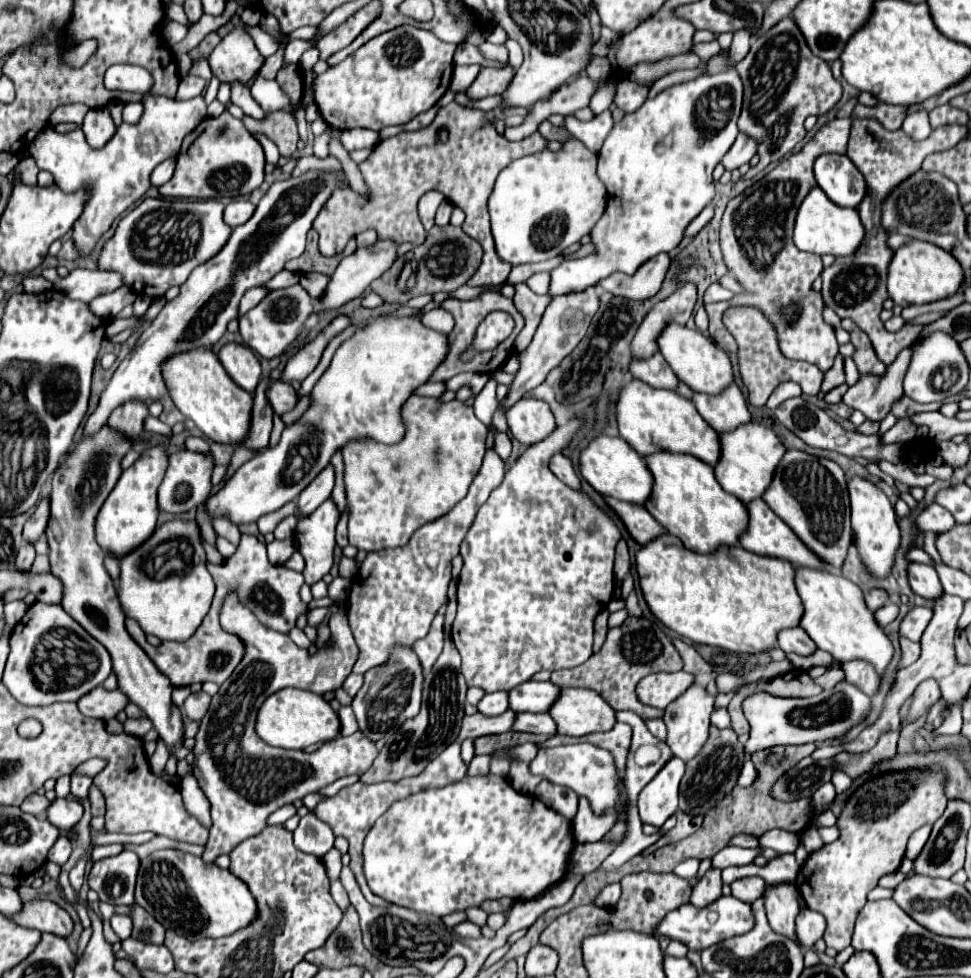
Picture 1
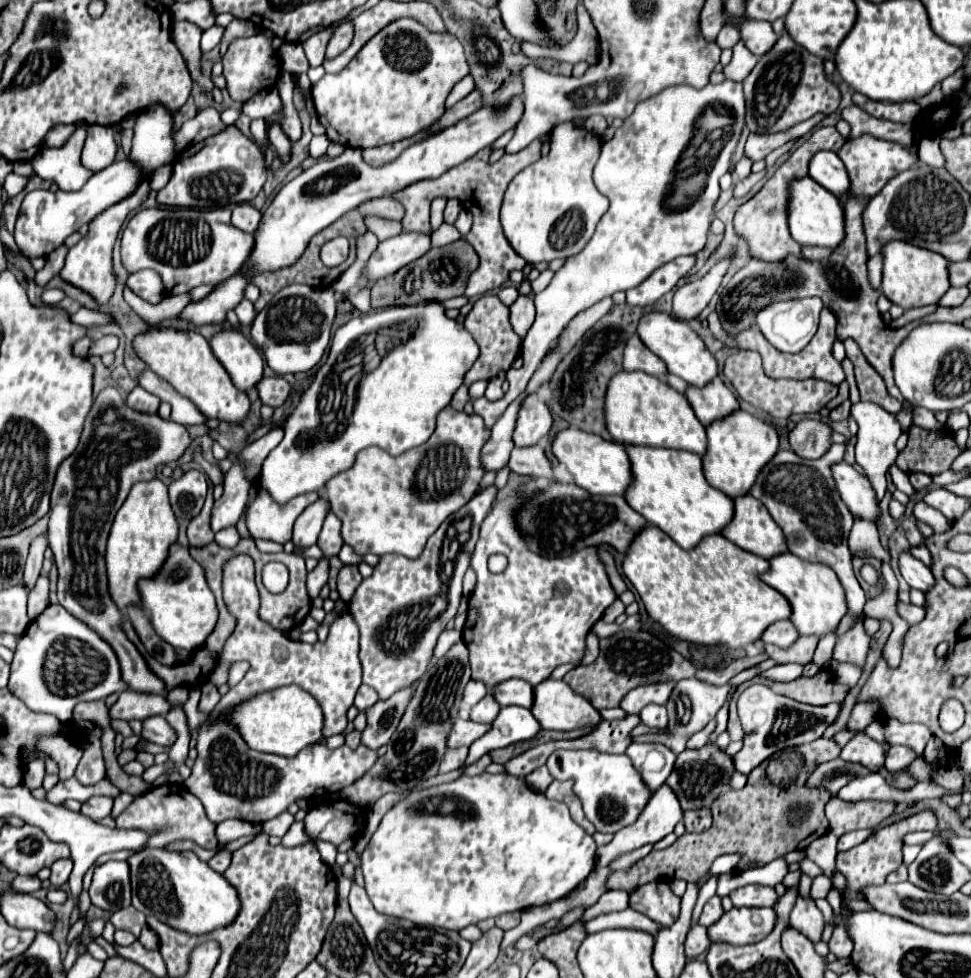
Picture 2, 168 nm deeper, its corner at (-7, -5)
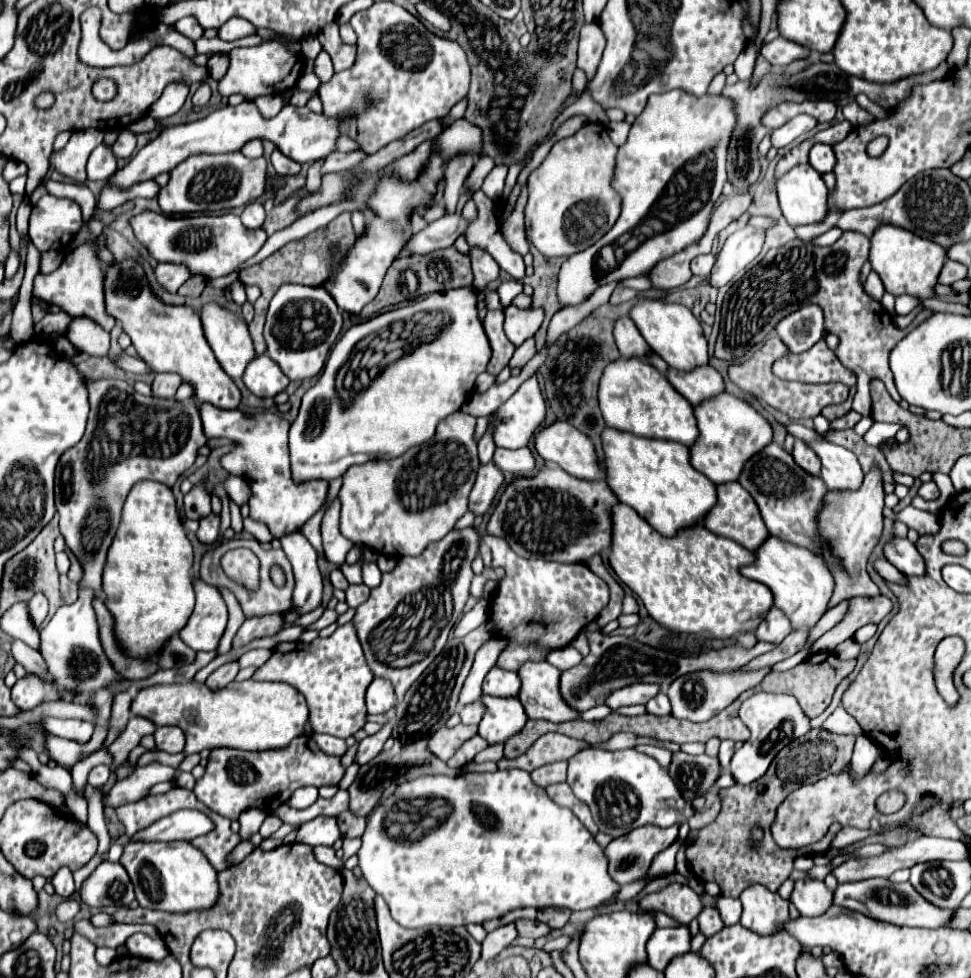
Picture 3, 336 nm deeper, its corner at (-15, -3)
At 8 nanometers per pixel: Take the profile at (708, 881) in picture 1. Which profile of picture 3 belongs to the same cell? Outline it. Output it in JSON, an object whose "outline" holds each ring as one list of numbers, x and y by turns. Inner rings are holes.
{"outline":[[706,906,700,914,698,914,698,926,700,926,700,932,710,938,714,936,716,932,720,932,724,928,722,920,720,920,720,914,716,912,716,908,712,906]]}

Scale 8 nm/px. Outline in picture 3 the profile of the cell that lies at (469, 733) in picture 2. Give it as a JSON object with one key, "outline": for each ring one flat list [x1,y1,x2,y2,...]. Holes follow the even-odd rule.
{"outline":[[458,724,454,728,440,728,436,734,432,734,432,738,428,738,428,750,432,750,432,754,436,754,436,758,440,758,442,762,448,762,448,758,464,744,464,740,472,738,476,732,476,726,466,724]]}

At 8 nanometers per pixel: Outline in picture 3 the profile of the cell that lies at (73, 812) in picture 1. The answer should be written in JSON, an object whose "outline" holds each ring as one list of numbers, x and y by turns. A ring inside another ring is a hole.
{"outline":[[150,762,146,766,136,766,126,778,118,780,110,794,104,798,104,806,118,808,120,804,138,802,150,794,150,788,158,782,170,782,176,778,176,770,158,762]]}

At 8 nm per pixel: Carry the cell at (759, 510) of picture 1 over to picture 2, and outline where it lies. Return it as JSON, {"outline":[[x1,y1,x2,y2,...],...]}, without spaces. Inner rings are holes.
{"outline":[[746,494,734,498,734,504,734,520,724,528,724,536,728,540,732,540,742,550,762,556,766,560,788,552,782,528,772,520,760,500]]}

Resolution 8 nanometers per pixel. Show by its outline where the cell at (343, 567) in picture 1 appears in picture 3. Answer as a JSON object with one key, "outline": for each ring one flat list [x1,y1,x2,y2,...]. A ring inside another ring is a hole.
{"outline":[[360,584,360,586,350,586,346,590,346,604,350,608,358,608,370,594,370,588,366,584]]}

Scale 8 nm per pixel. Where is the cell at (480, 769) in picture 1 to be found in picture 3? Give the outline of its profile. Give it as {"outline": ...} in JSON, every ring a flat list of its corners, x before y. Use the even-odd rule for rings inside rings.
{"outline":[[492,744,492,746,488,746,486,750,482,750,476,758,474,758,474,762,488,762,488,760,492,760,492,762,498,762,498,760,502,760,502,750,504,750,504,744]]}

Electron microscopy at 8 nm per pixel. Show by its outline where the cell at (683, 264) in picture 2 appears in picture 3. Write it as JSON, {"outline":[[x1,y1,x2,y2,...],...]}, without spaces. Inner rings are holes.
{"outline":[[706,254,706,256,698,256,698,258,694,258,692,264,690,264,692,274,696,274,696,276,710,276,710,270,712,270,714,262,716,262,716,258,714,258,712,254]]}

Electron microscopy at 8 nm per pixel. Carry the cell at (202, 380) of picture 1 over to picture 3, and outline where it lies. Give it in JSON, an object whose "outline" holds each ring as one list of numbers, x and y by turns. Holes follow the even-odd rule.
{"outline":[[126,258,120,262,114,260,110,266,104,268,104,302,108,314,130,336,138,356,154,372,180,374,184,382,190,382,194,386,194,394,198,402,204,400,224,410,238,408,242,400,240,390,232,382,232,378,218,366,212,348,204,340,198,312,190,306,164,304,160,298,156,298,136,258]]}

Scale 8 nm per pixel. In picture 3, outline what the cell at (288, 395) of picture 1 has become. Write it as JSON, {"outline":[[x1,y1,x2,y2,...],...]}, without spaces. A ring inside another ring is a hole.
{"outline":[[266,354,256,356,254,362,246,366,242,380,252,394,264,398,274,398,278,392,286,390,290,382,280,366,276,366,276,362,272,362,272,358,268,358]]}

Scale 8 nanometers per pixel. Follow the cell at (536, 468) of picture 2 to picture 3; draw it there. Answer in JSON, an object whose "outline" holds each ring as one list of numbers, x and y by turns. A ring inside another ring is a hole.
{"outline":[[496,448,492,462,496,462,496,466,500,466,500,470,504,472,512,472,512,474,522,474,522,476,530,476,534,474,534,456,530,454,528,448,516,448,516,450]]}

